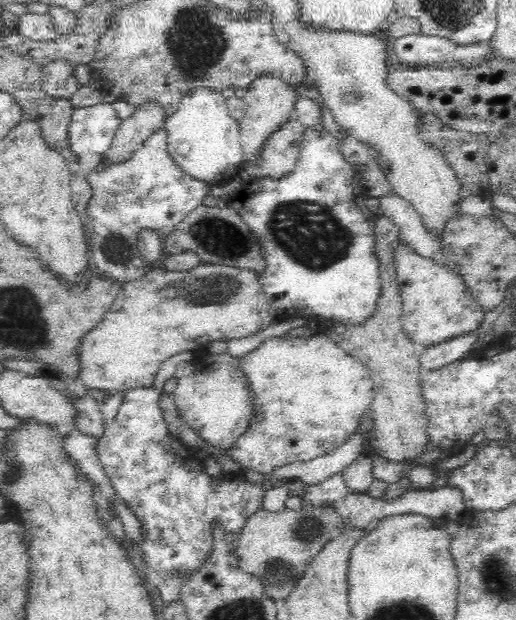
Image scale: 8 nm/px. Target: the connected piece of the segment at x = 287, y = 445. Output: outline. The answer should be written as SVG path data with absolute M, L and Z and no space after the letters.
M288 335L274 337L237 361L237 368L243 373L247 396L253 407L248 427L226 450L240 465L240 473L252 470L268 474L284 464L308 461L329 454L356 433L360 416L371 402L373 381L362 363L356 363L350 355L344 355L344 351L328 339L326 335L314 335L314 339L306 341L292 339Z

